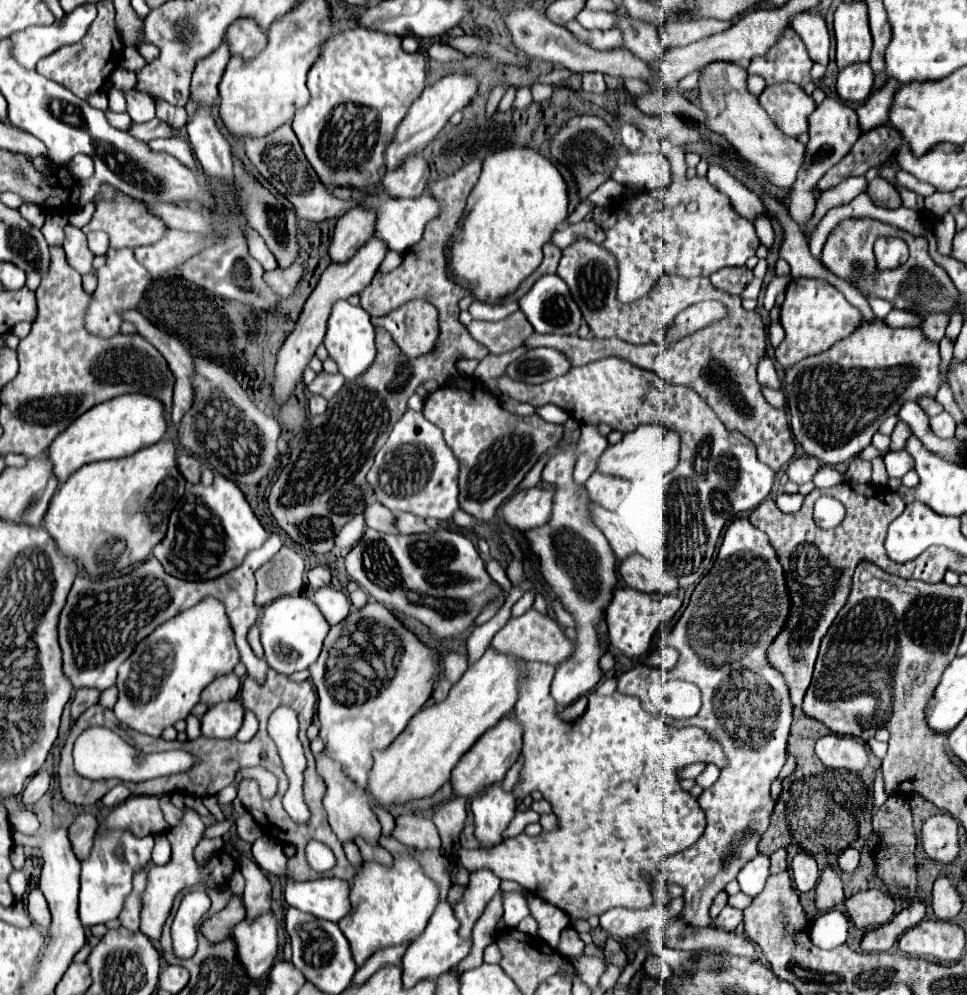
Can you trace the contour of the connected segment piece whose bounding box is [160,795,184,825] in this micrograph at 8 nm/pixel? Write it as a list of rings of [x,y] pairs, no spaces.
[[[162,795],[162,797],[160,797],[160,809],[162,809],[162,815],[164,815],[164,819],[166,819],[168,825],[180,823],[180,819],[182,819],[182,815],[184,815],[180,809],[176,809],[176,807],[170,803],[170,797],[168,797],[168,795]]]

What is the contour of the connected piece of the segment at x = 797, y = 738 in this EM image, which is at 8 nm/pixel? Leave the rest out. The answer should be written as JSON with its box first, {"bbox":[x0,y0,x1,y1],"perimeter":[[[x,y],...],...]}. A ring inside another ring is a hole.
{"bbox":[760,709,882,895],"perimeter":[[[794,709],[794,723],[788,739],[788,751],[798,759],[798,771],[784,781],[786,801],[776,805],[770,827],[760,841],[760,853],[772,855],[776,849],[786,847],[788,869],[793,857],[800,852],[812,853],[820,872],[828,865],[837,869],[836,857],[848,847],[856,847],[862,851],[862,859],[854,875],[844,873],[844,885],[850,895],[870,887],[882,887],[880,879],[874,871],[874,847],[876,837],[872,833],[872,813],[870,813],[870,793],[862,787],[860,779],[850,775],[848,771],[834,771],[822,765],[822,761],[814,755],[814,743],[818,737],[826,735],[828,727],[818,723],[816,719],[808,719],[802,709]]]}

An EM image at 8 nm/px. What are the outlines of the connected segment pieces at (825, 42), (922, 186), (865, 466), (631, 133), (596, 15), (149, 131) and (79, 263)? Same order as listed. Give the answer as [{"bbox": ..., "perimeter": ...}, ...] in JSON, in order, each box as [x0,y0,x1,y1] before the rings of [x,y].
[{"bbox":[788,13,830,65],"perimeter":[[[800,13],[792,17],[788,23],[802,37],[812,61],[820,65],[828,65],[830,33],[826,29],[824,19],[816,13]]]},{"bbox":[898,171,936,197],"perimeter":[[[898,171],[898,181],[900,181],[904,187],[908,187],[910,191],[914,191],[914,193],[918,193],[918,195],[922,195],[922,197],[932,195],[932,193],[936,191],[932,185],[928,185],[928,183],[924,183],[924,181],[920,181],[920,179],[916,179],[914,175],[908,175],[906,171]]]},{"bbox":[844,459,872,483],"perimeter":[[[852,459],[846,473],[844,473],[846,481],[852,481],[852,483],[870,483],[872,481],[872,463],[870,461],[864,461],[864,459]]]},{"bbox":[620,125,644,153],"perimeter":[[[624,125],[620,129],[620,139],[622,139],[622,147],[626,151],[630,151],[630,153],[640,151],[640,147],[644,143],[644,135],[636,127],[632,127],[632,125]]]},{"bbox":[576,9,614,29],"perimeter":[[[582,9],[582,11],[576,15],[576,21],[578,21],[584,29],[610,29],[610,27],[614,25],[614,13]]]},{"bbox":[128,119,172,143],"perimeter":[[[152,119],[152,121],[148,121],[148,123],[134,123],[134,121],[132,121],[128,133],[130,133],[132,137],[148,143],[148,141],[158,139],[158,137],[170,137],[170,135],[172,135],[172,127],[166,125],[166,123],[162,123],[162,121],[158,121],[158,119]]]},{"bbox":[64,225,96,273],"perimeter":[[[66,225],[66,241],[64,241],[64,253],[66,253],[66,259],[68,263],[80,273],[90,273],[92,271],[92,259],[96,257],[88,245],[86,245],[86,235],[72,227],[72,225]]]}]

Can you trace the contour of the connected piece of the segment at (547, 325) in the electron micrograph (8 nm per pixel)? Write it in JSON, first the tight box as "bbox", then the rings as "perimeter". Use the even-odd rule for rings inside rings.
{"bbox":[518,275,582,335],"perimeter":[[[544,275],[540,277],[532,289],[518,301],[520,309],[532,323],[536,333],[560,333],[560,335],[572,335],[578,331],[582,323],[582,313],[578,305],[574,303],[568,285],[558,275]]]}

